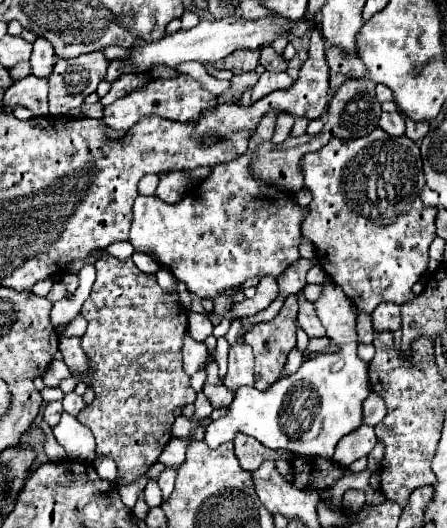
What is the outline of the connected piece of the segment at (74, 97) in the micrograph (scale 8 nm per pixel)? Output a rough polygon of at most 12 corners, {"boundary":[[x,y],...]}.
{"boundary":[[102,50],[60,59],[50,114],[68,116],[104,80]]}

